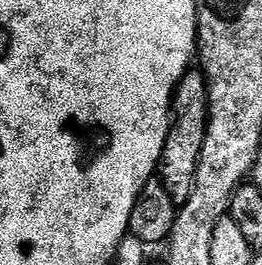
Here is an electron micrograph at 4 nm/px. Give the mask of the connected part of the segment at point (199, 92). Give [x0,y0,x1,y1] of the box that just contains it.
[159,68,209,207]

